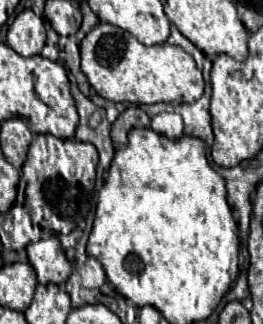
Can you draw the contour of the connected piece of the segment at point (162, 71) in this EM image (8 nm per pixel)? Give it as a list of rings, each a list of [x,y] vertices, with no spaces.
[[[100,22],[80,44],[82,72],[90,86],[112,102],[134,102],[134,104],[182,104],[194,102],[204,92],[202,72],[194,58],[180,46],[156,44],[144,46],[126,30]]]

